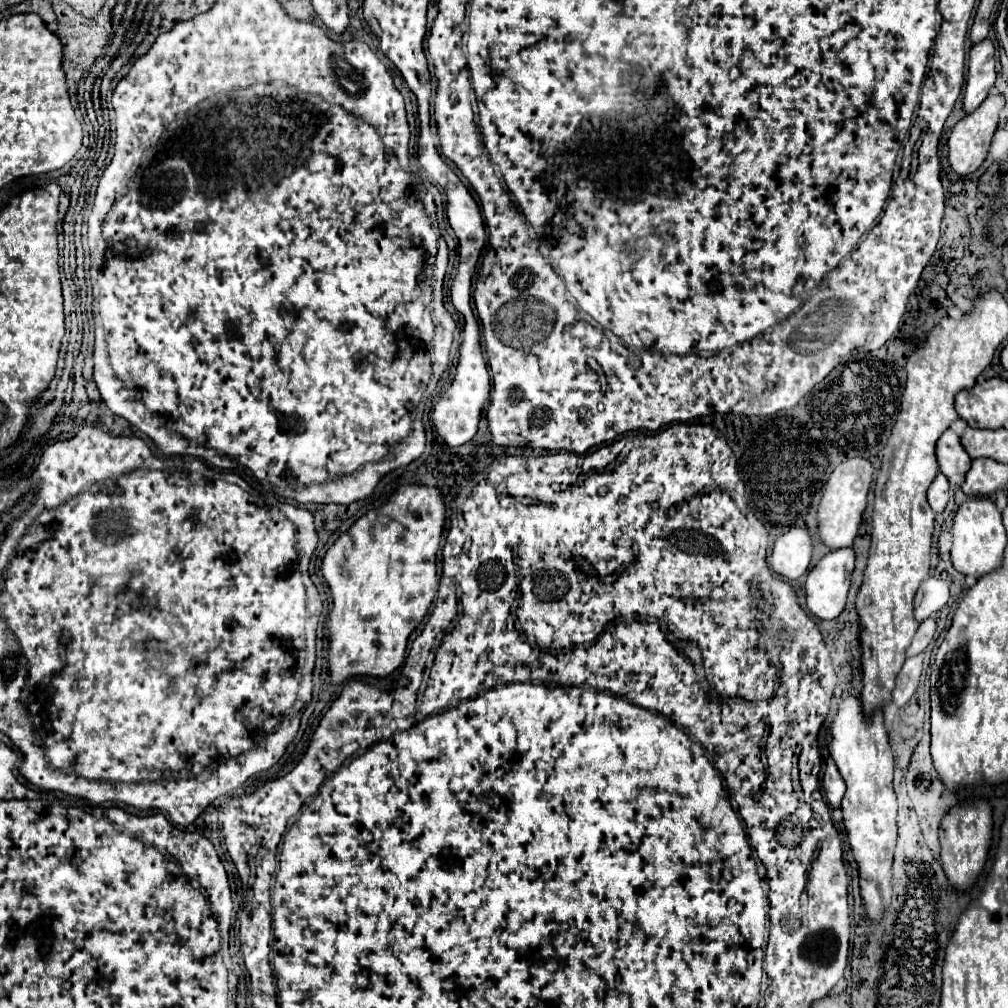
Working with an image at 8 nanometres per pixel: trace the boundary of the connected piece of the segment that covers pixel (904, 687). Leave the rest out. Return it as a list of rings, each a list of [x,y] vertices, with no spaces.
[[[922,655],[908,657],[896,677],[896,687],[892,691],[892,703],[896,707],[906,705],[908,699],[914,695],[920,681],[920,673],[922,673]]]

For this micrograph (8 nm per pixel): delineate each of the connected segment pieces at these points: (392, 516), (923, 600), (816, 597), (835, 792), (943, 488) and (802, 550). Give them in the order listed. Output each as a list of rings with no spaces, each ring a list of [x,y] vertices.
[[[402,485],[386,505],[360,517],[328,549],[322,575],[332,593],[332,611],[326,623],[332,685],[360,675],[384,679],[404,663],[408,637],[422,623],[437,595],[436,555],[444,521],[446,505],[440,489]]]
[[[928,577],[920,583],[920,589],[914,597],[914,617],[916,621],[924,621],[928,617],[932,617],[934,613],[938,613],[946,601],[950,597],[950,589],[948,589],[948,583],[940,581],[940,579],[934,579],[934,577]]]
[[[830,551],[806,577],[806,607],[818,619],[836,619],[850,589],[850,575],[854,569],[854,551]]]
[[[832,759],[826,761],[826,771],[824,771],[824,779],[822,779],[822,787],[824,787],[824,795],[826,795],[826,801],[832,809],[838,809],[840,807],[840,801],[846,793],[846,783],[842,779],[842,775],[838,773],[836,765]]]
[[[938,473],[932,481],[932,485],[928,487],[928,503],[930,507],[934,509],[934,513],[942,513],[946,503],[948,503],[948,497],[950,497],[950,485],[948,485],[948,479]]]
[[[792,527],[780,535],[770,555],[770,567],[778,575],[794,581],[808,571],[812,557],[812,539],[804,527]]]

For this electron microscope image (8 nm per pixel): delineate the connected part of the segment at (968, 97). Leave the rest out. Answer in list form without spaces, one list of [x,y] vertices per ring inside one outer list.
[[[990,39],[974,45],[968,53],[968,79],[964,89],[964,113],[972,113],[994,87],[994,45]]]

